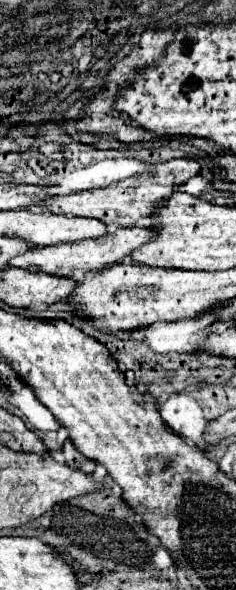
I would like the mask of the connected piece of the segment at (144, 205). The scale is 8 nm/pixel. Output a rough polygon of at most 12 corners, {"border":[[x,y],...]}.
{"border":[[176,158],[122,182],[52,196],[54,214],[150,226],[154,204],[200,172]]}

